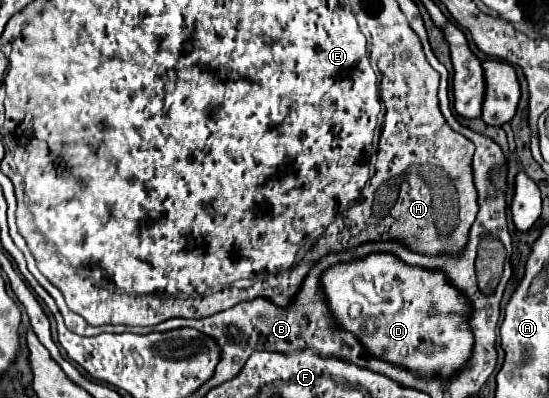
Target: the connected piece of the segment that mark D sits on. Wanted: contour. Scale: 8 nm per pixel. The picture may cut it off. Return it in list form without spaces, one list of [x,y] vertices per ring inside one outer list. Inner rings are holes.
[[[369,254],[357,262],[333,266],[323,274],[321,282],[337,324],[353,332],[375,358],[405,366],[419,376],[439,374],[449,378],[471,356],[475,342],[467,324],[471,308],[467,298],[447,284],[443,272],[429,272],[419,266],[411,268],[393,254]],[[355,278],[375,286],[375,304],[355,292]],[[351,304],[361,304],[361,318],[349,318]]]

